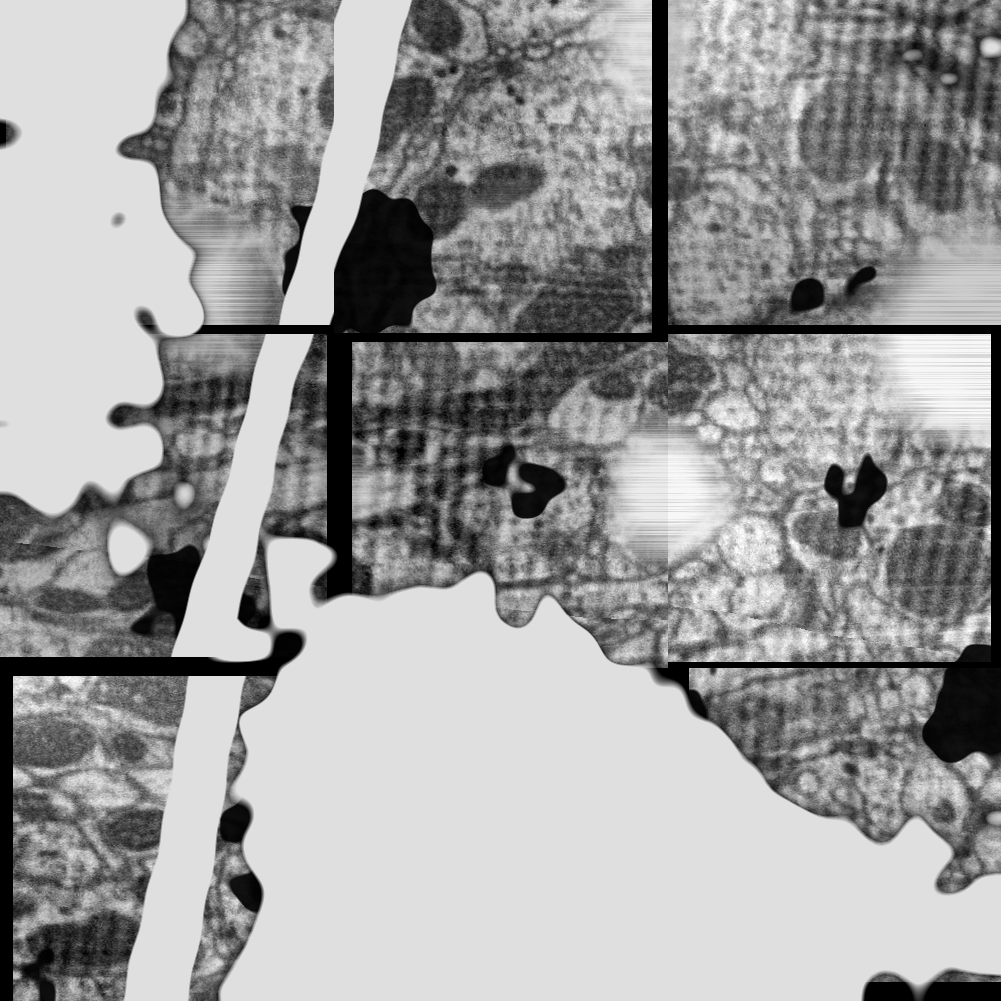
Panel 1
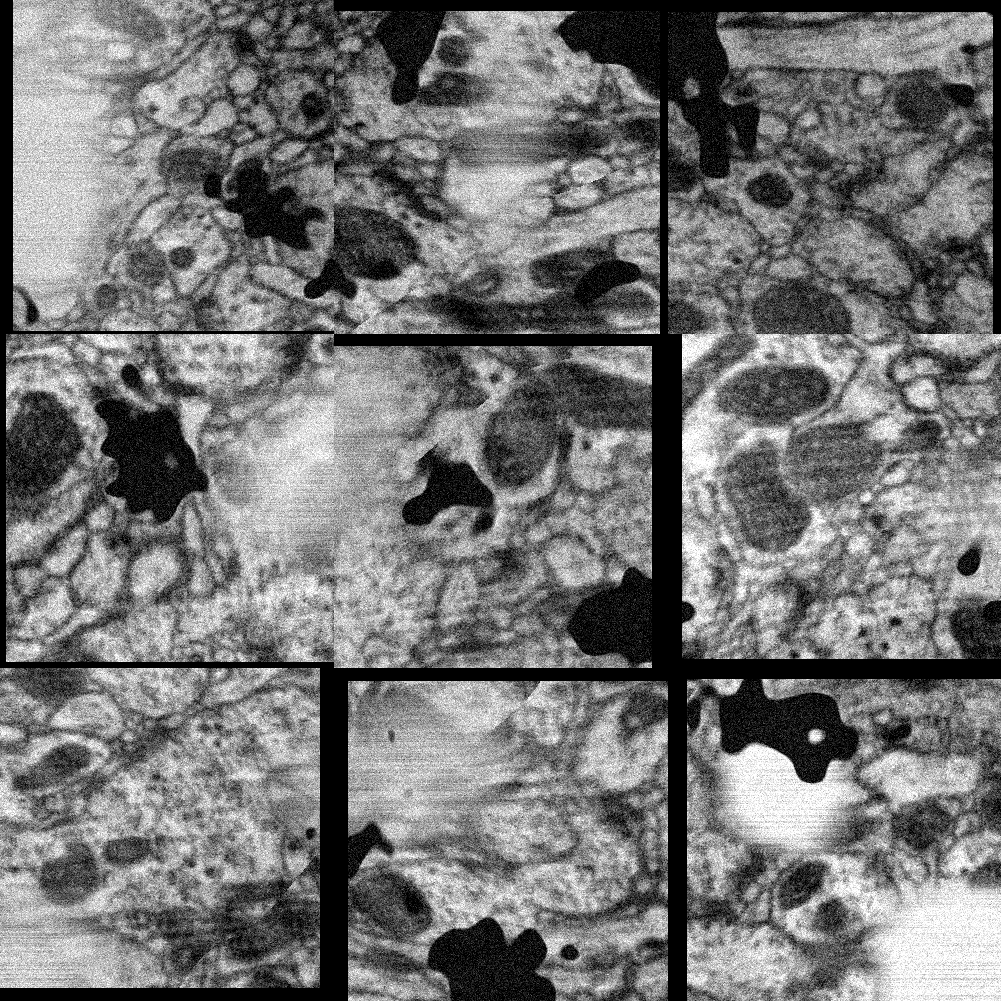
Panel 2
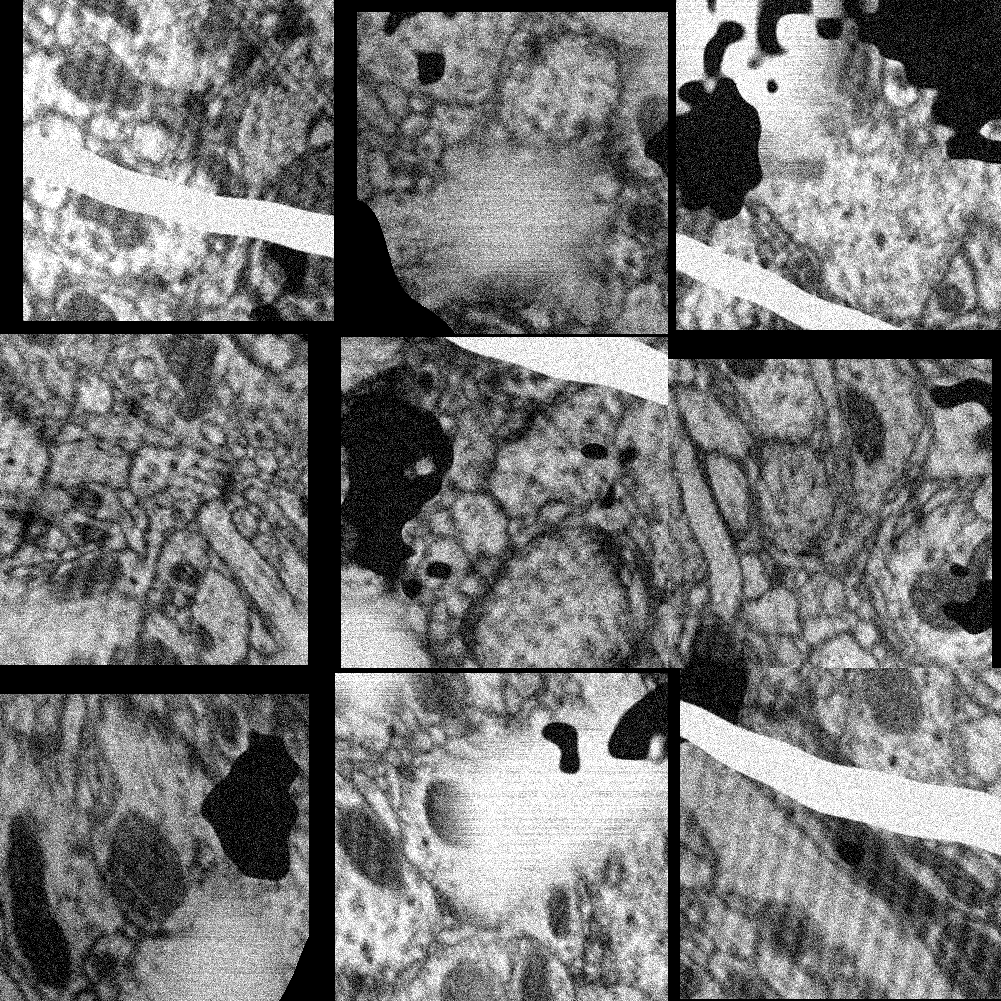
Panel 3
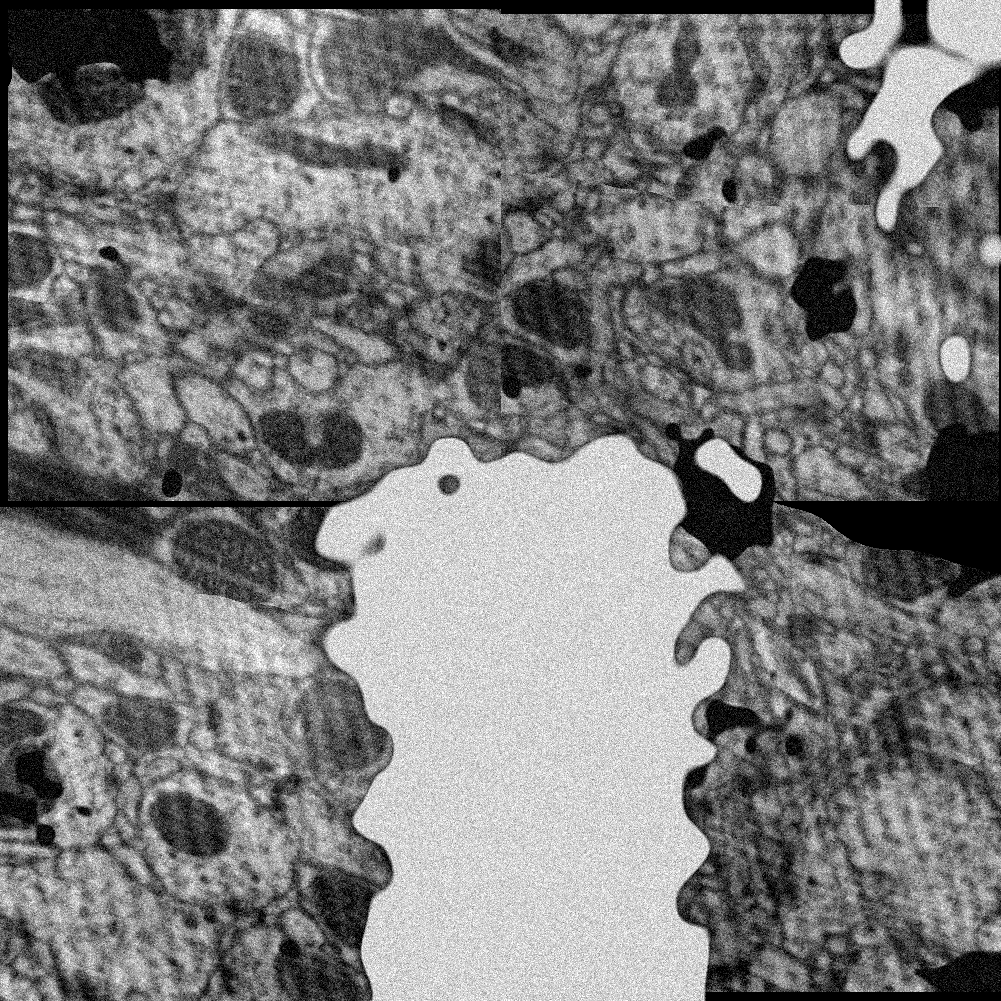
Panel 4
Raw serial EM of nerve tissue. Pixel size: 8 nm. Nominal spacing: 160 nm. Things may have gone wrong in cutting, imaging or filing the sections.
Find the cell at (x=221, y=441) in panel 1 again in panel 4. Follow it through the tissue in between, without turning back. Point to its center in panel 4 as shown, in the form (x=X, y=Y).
(x=315, y=371)

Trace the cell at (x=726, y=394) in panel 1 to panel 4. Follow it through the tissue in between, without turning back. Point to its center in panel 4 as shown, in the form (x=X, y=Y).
(x=772, y=966)

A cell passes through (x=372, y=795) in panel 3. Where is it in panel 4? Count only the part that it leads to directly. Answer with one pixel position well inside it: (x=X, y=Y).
(x=130, y=858)

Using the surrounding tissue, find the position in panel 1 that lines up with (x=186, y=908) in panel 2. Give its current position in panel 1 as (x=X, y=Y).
(x=528, y=268)

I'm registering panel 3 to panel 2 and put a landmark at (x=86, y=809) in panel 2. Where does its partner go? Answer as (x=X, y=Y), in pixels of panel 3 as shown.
(x=842, y=113)

